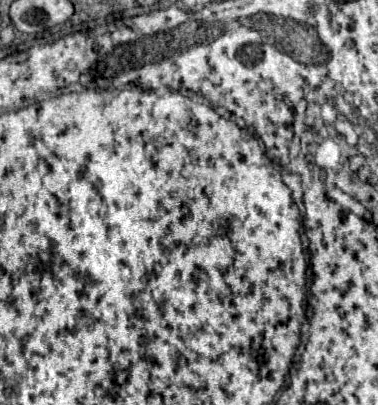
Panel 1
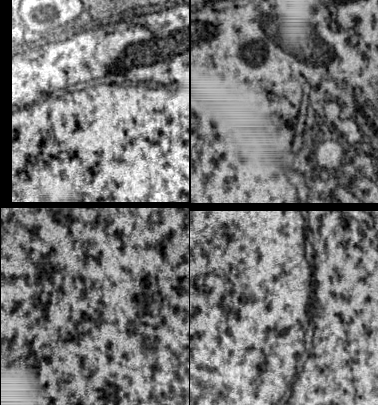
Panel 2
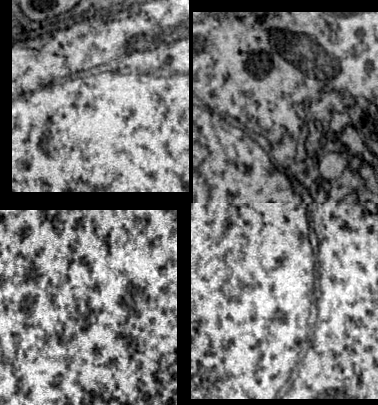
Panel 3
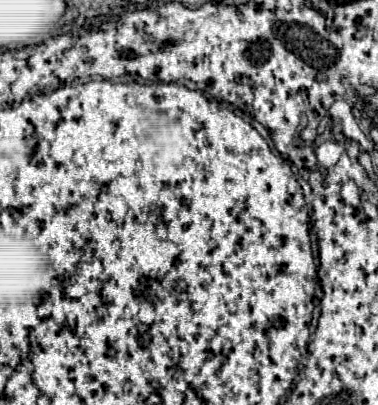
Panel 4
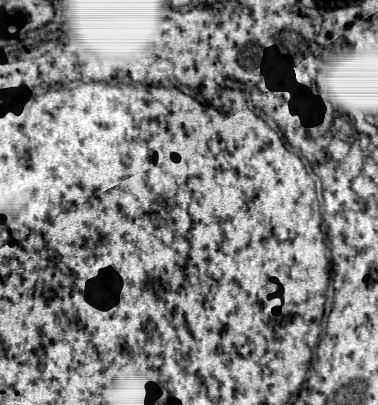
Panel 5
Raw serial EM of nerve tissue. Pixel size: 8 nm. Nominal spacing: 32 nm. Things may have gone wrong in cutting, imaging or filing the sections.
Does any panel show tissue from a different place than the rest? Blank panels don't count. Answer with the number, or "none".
none

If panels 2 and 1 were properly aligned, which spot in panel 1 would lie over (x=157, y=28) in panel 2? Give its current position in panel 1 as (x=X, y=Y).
(x=145, y=29)

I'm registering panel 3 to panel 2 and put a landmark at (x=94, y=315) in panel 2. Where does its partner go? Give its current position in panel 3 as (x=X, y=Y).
(x=81, y=317)

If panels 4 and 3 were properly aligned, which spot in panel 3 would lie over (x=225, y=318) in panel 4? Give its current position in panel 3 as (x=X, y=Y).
(x=226, y=311)

